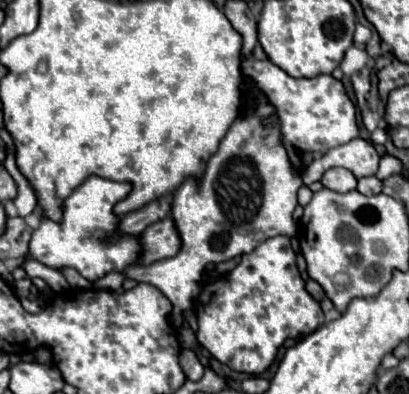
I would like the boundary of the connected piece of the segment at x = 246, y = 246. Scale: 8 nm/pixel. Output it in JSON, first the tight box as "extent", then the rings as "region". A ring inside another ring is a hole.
{"extent":[94,81,304,323],"region":[[[246,81],[250,93],[258,97],[254,113],[240,113],[218,151],[206,165],[206,173],[198,189],[188,189],[188,181],[178,187],[172,201],[172,219],[182,237],[182,249],[174,259],[152,263],[148,267],[130,265],[124,271],[106,273],[94,287],[116,291],[122,281],[134,279],[158,287],[174,305],[172,323],[182,323],[182,311],[194,307],[200,289],[200,277],[208,263],[222,263],[238,255],[252,253],[262,241],[276,235],[294,237],[296,225],[292,213],[298,205],[296,195],[304,185],[300,173],[290,165],[286,149],[282,149],[282,133],[274,121],[274,105]]]}

